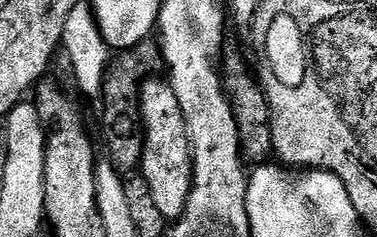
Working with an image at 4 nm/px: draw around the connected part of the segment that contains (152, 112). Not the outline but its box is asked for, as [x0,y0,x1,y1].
[138,79,192,219]

